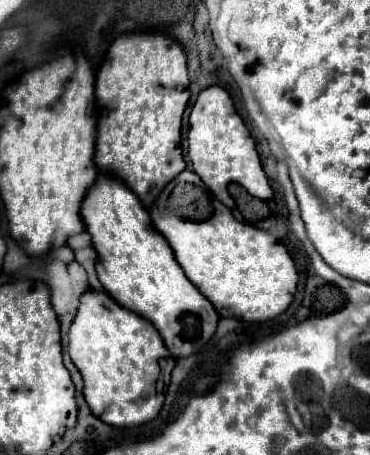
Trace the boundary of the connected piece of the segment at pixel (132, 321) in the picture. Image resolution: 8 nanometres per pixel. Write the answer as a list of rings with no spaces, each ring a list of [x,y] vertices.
[[[87,289],[77,307],[77,315],[69,327],[69,357],[75,367],[81,371],[85,389],[83,395],[91,407],[91,411],[105,423],[115,427],[133,427],[151,421],[163,407],[165,389],[171,379],[171,371],[175,367],[175,357],[171,357],[169,349],[165,347],[161,335],[149,321],[125,307],[121,307],[109,293]]]

